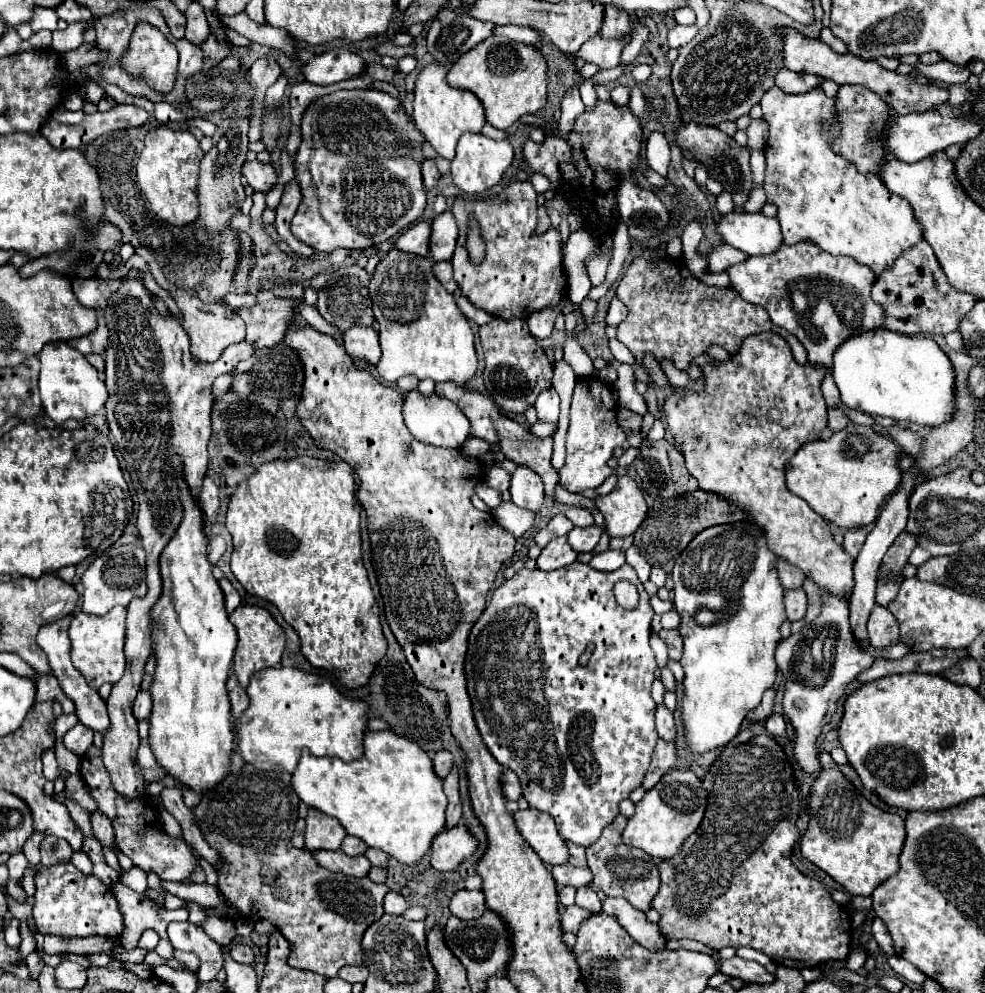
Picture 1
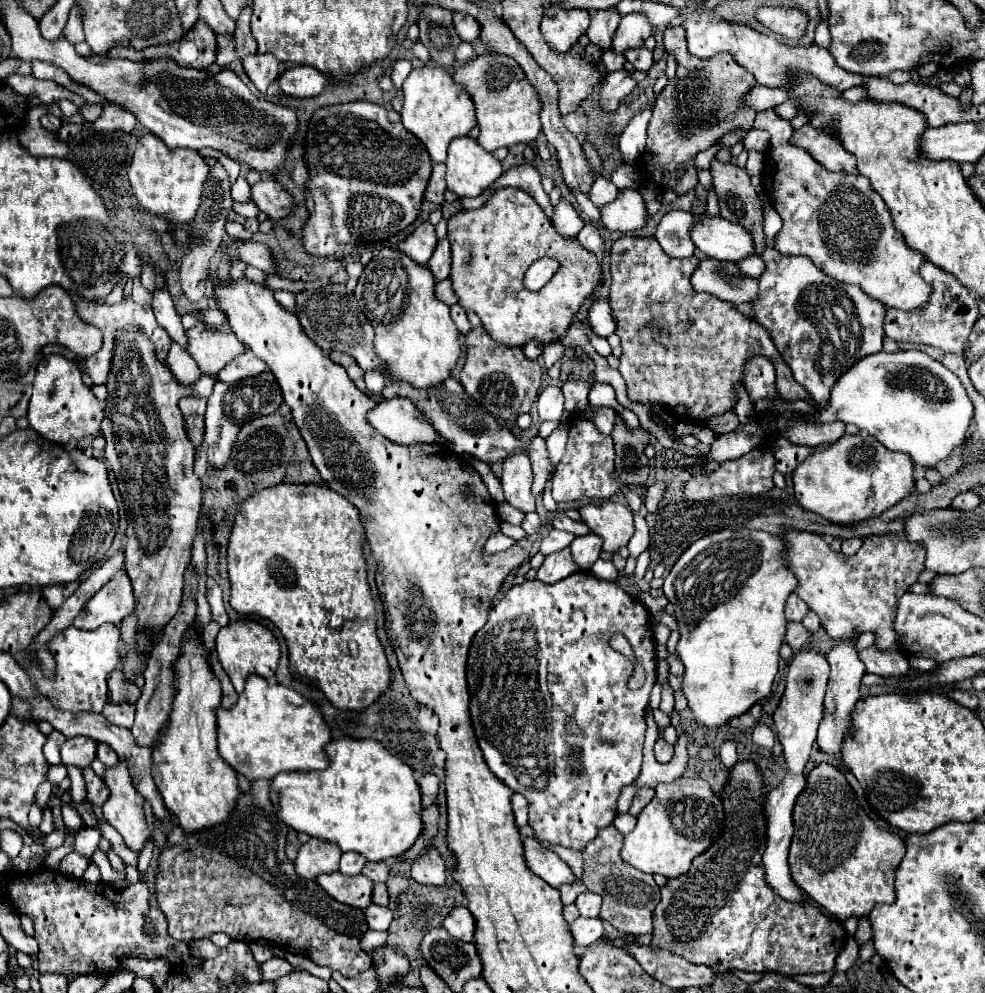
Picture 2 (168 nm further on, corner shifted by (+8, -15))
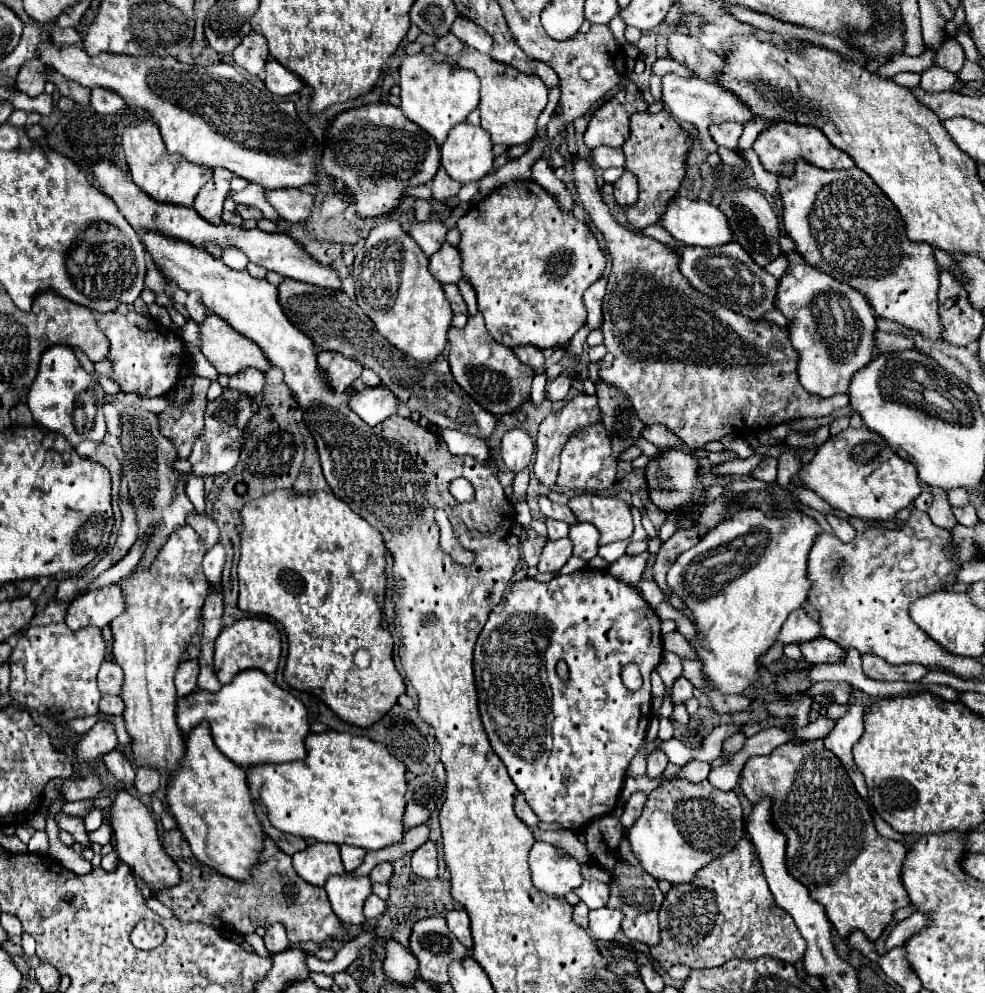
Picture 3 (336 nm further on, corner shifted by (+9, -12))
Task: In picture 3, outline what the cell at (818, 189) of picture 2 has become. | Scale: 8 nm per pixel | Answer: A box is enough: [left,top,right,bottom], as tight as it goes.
[779,161,945,341]

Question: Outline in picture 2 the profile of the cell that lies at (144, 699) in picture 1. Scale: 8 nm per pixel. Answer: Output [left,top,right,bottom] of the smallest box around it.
[102,702,136,728]

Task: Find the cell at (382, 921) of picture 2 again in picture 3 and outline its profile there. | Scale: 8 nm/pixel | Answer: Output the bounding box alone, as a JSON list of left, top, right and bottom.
[365,895,385,919]

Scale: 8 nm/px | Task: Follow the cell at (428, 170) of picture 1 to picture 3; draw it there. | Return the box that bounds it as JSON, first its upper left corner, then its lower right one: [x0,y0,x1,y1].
[431,167,463,199]

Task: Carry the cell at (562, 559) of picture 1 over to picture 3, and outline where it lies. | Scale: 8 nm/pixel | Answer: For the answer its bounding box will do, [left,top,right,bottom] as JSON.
[539,537,573,573]

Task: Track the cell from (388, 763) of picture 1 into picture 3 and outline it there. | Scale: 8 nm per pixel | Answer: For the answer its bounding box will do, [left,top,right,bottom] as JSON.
[247,731,405,851]

